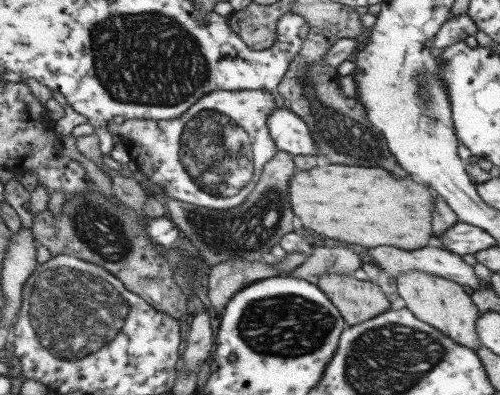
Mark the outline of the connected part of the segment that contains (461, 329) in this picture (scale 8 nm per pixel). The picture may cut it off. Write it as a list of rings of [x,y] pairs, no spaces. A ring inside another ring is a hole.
[[[424,271],[400,273],[396,279],[396,285],[401,299],[405,300],[405,308],[411,310],[415,317],[435,327],[459,345],[476,351],[478,347],[482,347],[476,330],[481,312],[463,286]]]

